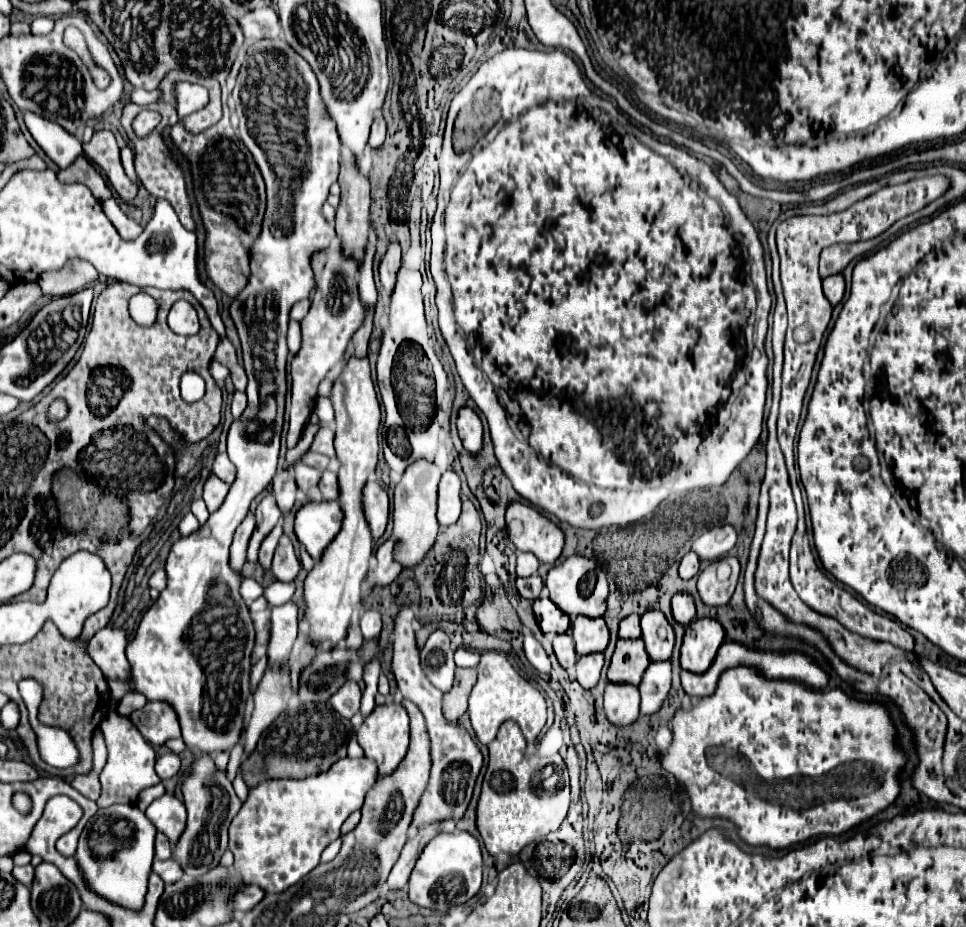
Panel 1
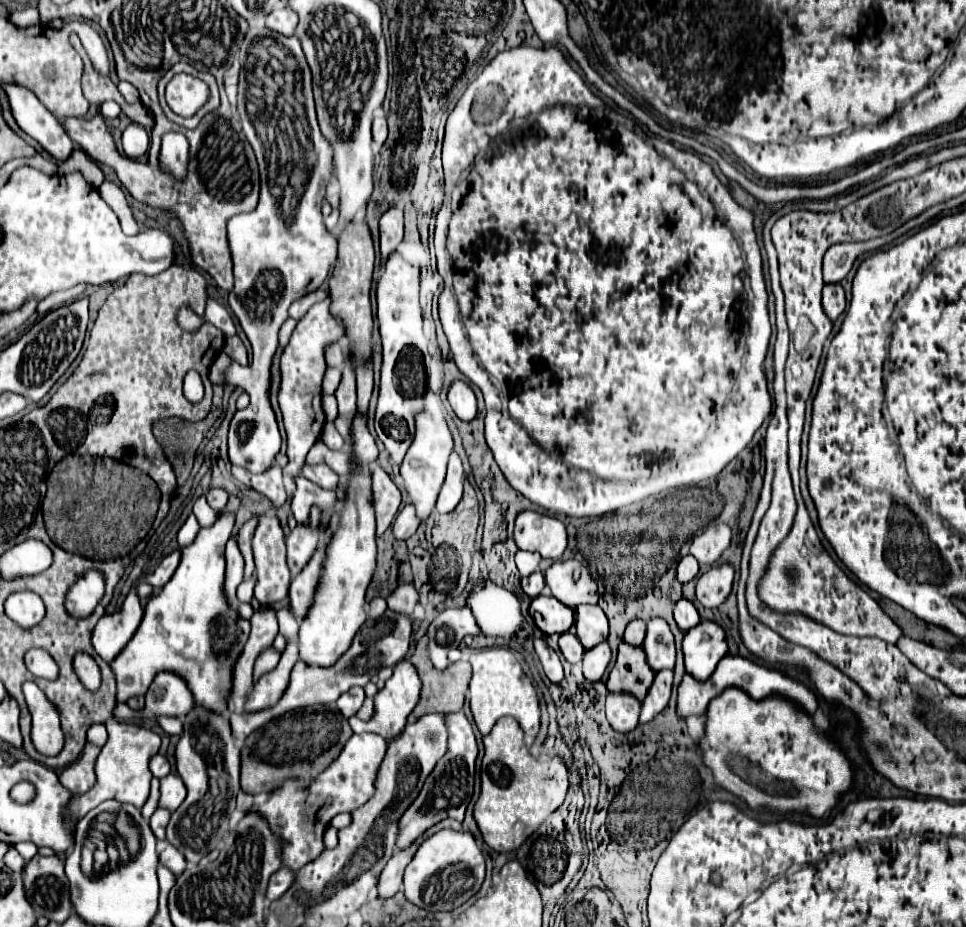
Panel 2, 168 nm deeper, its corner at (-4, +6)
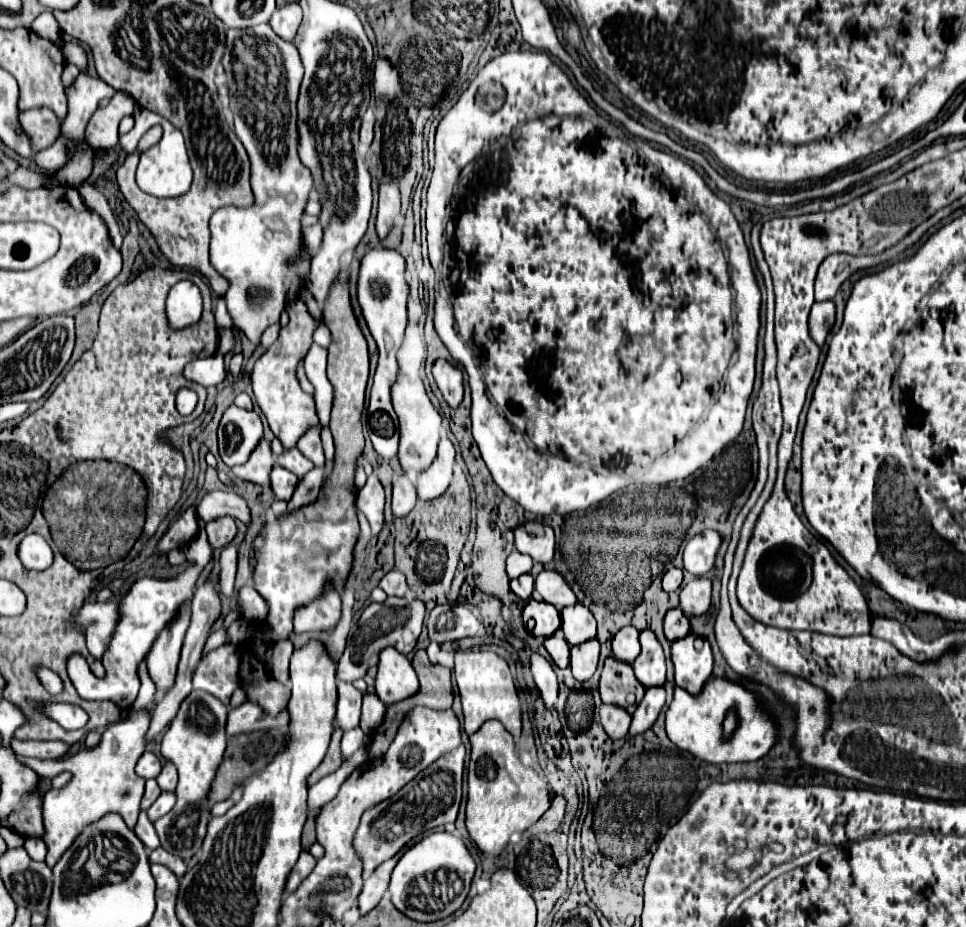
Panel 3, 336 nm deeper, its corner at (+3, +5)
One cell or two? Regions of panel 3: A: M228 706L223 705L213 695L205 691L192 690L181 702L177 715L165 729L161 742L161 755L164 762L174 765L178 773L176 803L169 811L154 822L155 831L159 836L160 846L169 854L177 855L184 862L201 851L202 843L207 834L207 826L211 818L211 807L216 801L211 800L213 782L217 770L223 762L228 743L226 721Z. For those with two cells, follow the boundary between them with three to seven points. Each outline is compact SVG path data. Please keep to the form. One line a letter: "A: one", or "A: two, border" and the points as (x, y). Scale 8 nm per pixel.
A: one

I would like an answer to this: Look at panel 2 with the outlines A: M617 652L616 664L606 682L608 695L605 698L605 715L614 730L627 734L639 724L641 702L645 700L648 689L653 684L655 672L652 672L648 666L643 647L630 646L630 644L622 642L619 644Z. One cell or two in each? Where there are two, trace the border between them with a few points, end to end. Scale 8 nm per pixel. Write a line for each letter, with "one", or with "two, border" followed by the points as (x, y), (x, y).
A: two, border (608, 693), (614, 691), (631, 693), (640, 702)

